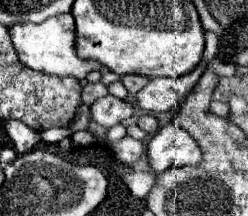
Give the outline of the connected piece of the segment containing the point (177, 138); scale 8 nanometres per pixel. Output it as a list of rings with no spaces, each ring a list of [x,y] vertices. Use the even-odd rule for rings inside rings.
[[[172,122],[152,136],[146,156],[156,172],[166,172],[176,166],[198,166],[202,162],[202,152],[196,148],[192,136]]]

